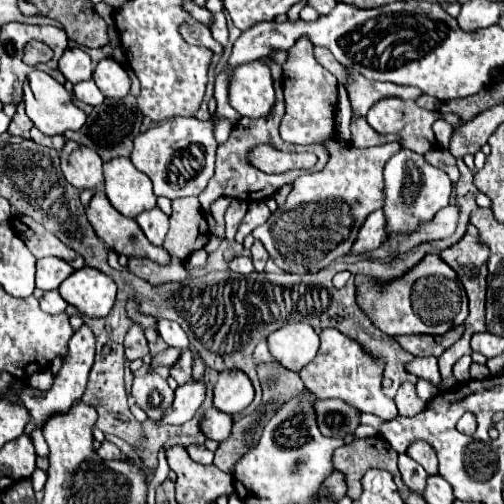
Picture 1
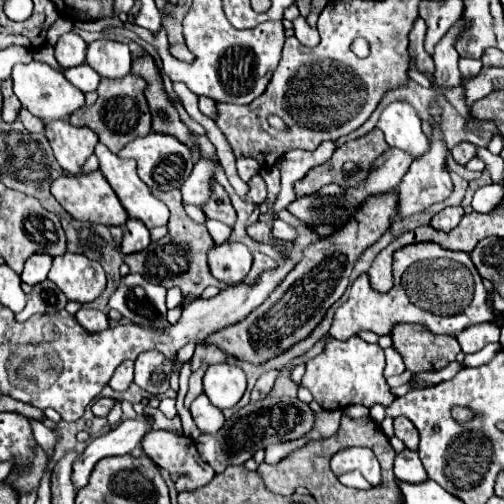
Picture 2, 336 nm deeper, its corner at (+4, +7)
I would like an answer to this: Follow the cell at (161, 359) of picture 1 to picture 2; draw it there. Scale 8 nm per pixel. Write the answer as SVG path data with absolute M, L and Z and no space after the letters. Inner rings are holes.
M393 192L393 196L385 196L385 200L369 200L369 204L365 204L365 208L357 212L357 220L349 220L349 224L345 224L345 228L341 228L341 232L337 232L333 240L317 240L315 244L311 244L303 252L303 258L297 262L293 272L289 272L281 286L271 292L265 304L257 306L245 320L213 332L203 342L215 344L227 354L241 356L243 360L259 364L289 348L297 340L309 336L311 330L321 322L325 312L331 308L331 304L335 304L343 296L357 256L367 246L379 240L379 236L389 228L389 220L395 214L397 192Z

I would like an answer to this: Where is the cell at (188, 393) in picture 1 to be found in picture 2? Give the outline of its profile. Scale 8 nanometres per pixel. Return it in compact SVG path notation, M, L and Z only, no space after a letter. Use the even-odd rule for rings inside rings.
M143 414L133 420L123 420L119 426L111 428L107 434L93 438L81 458L73 464L73 484L75 488L81 488L87 484L89 474L93 466L105 458L105 456L123 456L129 454L133 448L137 448L145 436L145 432L151 430L153 420Z

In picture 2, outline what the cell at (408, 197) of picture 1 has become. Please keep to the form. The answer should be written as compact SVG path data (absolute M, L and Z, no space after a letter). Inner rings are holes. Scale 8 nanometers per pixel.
M405 102L389 104L383 110L377 128L383 130L389 146L407 152L409 156L413 156L413 160L429 150L429 140L421 130L421 120L417 118L415 110Z

